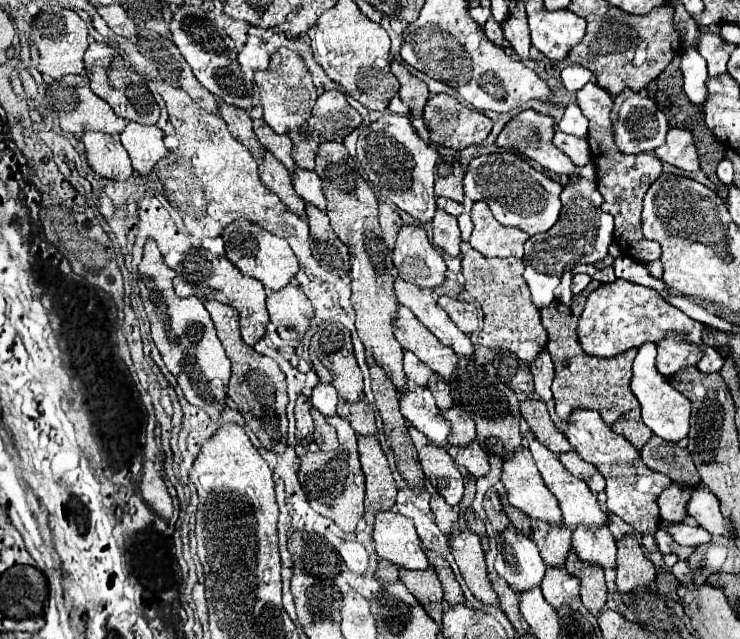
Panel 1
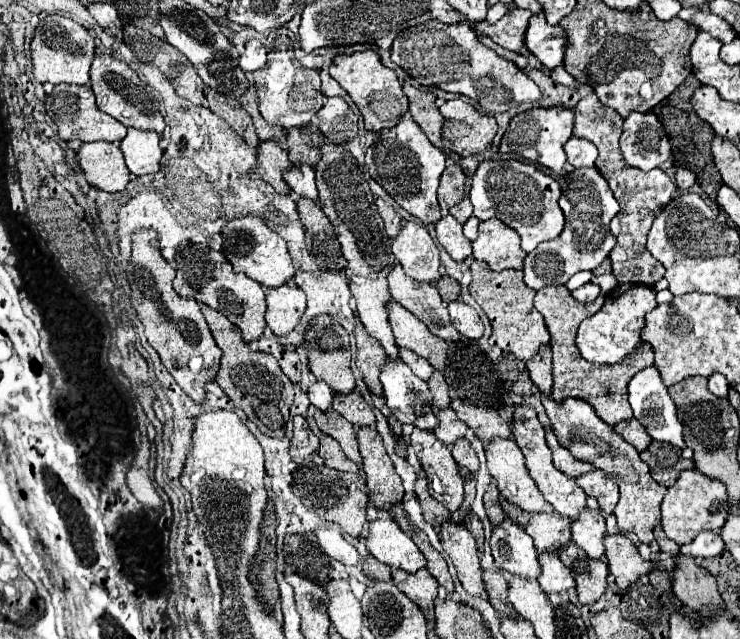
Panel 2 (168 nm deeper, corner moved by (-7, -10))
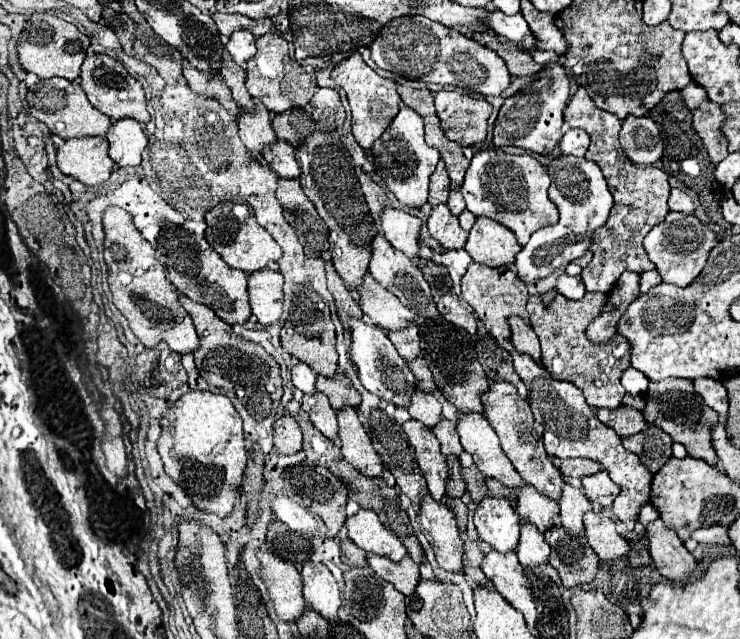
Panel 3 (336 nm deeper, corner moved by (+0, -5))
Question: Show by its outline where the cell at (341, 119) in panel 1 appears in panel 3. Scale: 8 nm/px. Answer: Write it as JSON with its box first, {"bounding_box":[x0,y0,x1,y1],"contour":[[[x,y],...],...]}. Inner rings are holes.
{"bounding_box":[310,88,344,132],"contour":[[[318,88],[310,100],[310,106],[318,130],[332,132],[344,124],[344,106],[334,88]]]}

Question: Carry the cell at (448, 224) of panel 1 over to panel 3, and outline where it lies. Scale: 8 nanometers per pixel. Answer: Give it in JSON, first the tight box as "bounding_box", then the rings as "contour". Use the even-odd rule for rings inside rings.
{"bounding_box":[428,204,468,250],"contour":[[[446,204],[432,208],[432,212],[428,216],[428,230],[430,230],[430,236],[434,240],[438,240],[438,244],[444,250],[464,248],[466,238],[468,238],[468,232],[464,232],[460,228],[458,218],[448,210]]]}

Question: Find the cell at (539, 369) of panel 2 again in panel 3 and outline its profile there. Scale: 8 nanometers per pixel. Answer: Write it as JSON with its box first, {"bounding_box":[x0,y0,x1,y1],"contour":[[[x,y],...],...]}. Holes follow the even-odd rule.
{"bounding_box":[508,316,540,362],"contour":[[[512,316],[508,324],[512,330],[510,340],[512,340],[514,348],[522,354],[530,354],[536,362],[540,362],[540,342],[538,342],[538,336],[534,334],[530,322],[520,316]]]}

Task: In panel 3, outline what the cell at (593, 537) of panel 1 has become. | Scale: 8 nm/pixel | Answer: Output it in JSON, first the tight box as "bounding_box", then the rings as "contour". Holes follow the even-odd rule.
{"bounding_box":[558,482,592,534],"contour":[[[564,482],[562,496],[558,498],[558,506],[560,506],[562,526],[570,534],[582,534],[584,532],[582,530],[582,514],[592,508],[592,504],[584,496],[584,492],[580,488],[574,488],[574,486],[570,486],[570,484]]]}

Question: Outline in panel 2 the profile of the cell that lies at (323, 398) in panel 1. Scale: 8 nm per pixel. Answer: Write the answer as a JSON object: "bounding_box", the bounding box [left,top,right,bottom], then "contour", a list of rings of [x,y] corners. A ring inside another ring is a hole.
{"bounding_box":[307,381,333,411],"contour":[[[317,381],[315,385],[309,387],[307,395],[309,395],[311,405],[315,405],[317,409],[321,409],[321,411],[329,411],[329,409],[331,409],[331,403],[333,403],[333,391],[331,391],[325,383],[319,383],[319,381]]]}

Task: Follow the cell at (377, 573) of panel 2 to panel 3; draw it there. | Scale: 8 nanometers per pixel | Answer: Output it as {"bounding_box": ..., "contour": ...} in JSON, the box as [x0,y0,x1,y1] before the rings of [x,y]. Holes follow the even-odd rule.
{"bounding_box":[340,538,366,566],"contour":[[[342,538],[340,548],[342,548],[342,562],[344,564],[366,566],[366,554],[354,542],[350,542],[350,538]]]}

